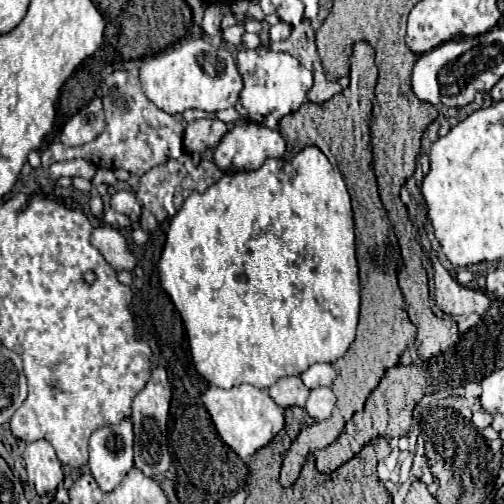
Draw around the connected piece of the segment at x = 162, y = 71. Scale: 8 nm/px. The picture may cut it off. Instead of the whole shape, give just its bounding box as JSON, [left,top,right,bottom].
[140,38,242,114]

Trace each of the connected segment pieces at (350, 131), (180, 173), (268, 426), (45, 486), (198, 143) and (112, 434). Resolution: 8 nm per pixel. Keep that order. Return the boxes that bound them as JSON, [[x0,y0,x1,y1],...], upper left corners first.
[[278,42,416,488],[136,160,186,222],[202,384,284,460],[24,440,64,494],[183,118,228,152],[88,418,134,492]]

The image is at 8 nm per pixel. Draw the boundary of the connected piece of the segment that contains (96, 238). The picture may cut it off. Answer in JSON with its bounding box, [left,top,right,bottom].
[92,226,136,272]

